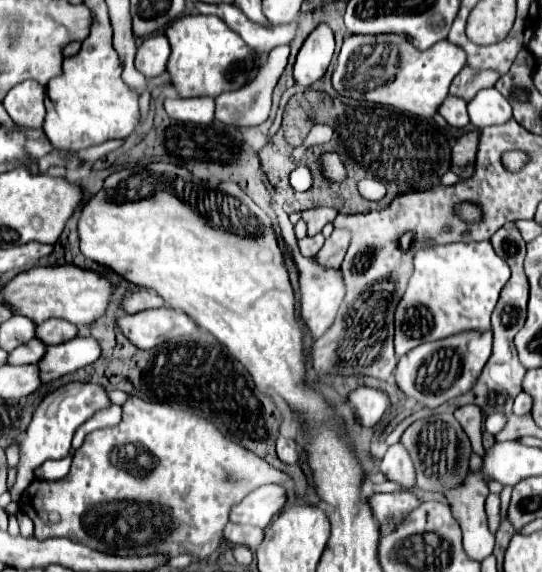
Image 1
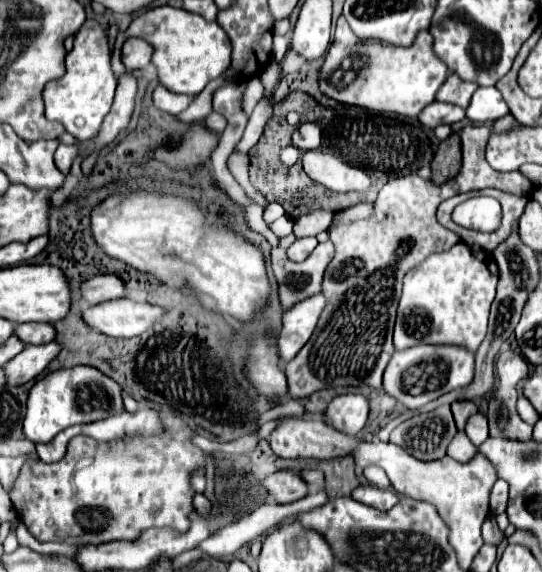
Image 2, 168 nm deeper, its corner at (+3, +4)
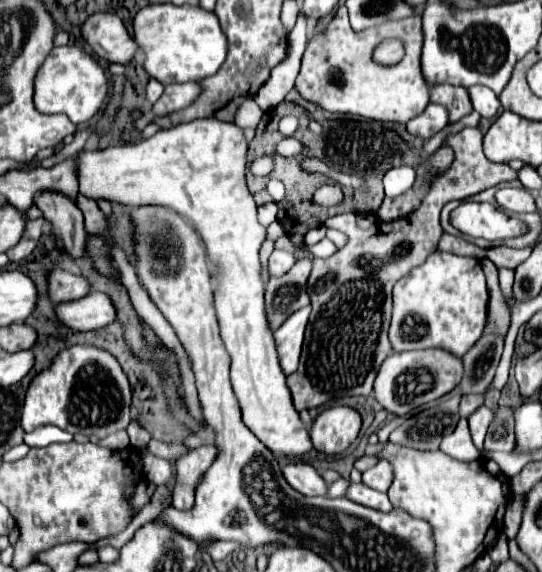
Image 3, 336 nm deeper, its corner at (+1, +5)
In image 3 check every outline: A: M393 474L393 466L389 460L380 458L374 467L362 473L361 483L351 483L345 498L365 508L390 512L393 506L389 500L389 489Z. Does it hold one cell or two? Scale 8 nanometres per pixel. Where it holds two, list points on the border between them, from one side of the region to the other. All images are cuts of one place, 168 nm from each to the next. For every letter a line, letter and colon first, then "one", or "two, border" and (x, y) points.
A: two, border (361, 483), (363, 482), (378, 491), (388, 493)

